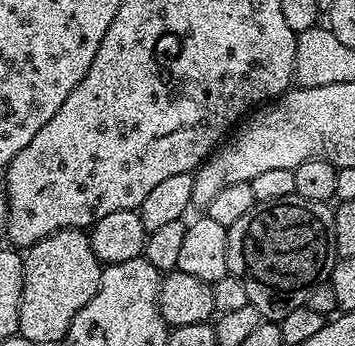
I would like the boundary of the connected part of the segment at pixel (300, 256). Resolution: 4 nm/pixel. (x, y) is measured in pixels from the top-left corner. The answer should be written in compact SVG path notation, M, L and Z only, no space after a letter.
M294 196L284 201L259 201L229 228L227 239L227 263L229 273L238 277L247 287L249 304L259 311L266 321L281 322L291 311L302 308L308 302L311 291L322 284L323 278L333 274L333 266L339 258L333 242L335 231L334 210L326 202L312 201Z

